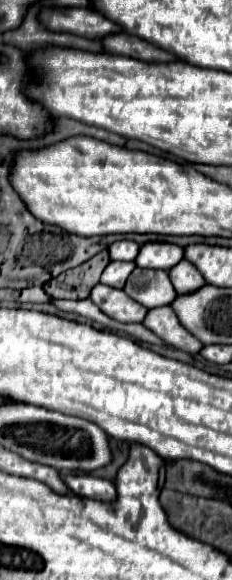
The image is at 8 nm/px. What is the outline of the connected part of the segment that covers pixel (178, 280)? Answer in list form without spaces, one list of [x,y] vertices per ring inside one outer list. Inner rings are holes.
[[[187,259],[177,263],[177,267],[169,269],[169,277],[171,277],[171,283],[179,295],[193,293],[205,285],[203,275]]]

